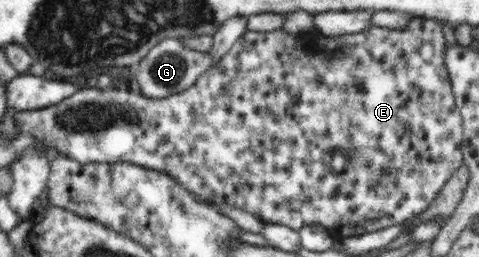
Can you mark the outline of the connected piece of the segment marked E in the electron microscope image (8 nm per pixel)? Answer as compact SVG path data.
M412 18L402 29L370 26L352 36L344 36L344 46L330 46L328 56L323 48L318 50L318 54L316 50L306 54L306 42L283 29L256 32L248 30L236 39L222 59L200 75L196 83L178 94L168 95L164 100L152 100L150 97L140 96L140 93L134 94L114 88L85 88L64 98L62 102L44 107L43 110L17 112L16 124L20 126L20 130L28 132L30 138L36 138L37 142L41 142L41 145L50 152L56 152L73 161L78 160L78 163L128 162L154 168L155 171L166 173L168 176L176 176L176 181L190 193L194 192L194 196L202 196L202 200L210 198L212 203L240 206L242 210L260 216L264 222L282 224L292 230L320 224L328 230L340 232L342 236L362 236L396 224L404 226L406 220L424 212L454 174L454 170L463 165L462 118L456 110L446 59L443 57L447 46L445 42L446 37L441 23L438 20L423 18Z

